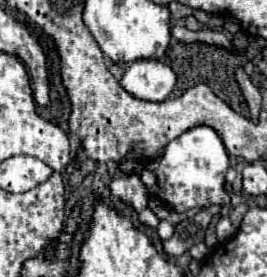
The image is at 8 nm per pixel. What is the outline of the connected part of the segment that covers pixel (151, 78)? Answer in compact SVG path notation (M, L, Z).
M134 61L120 79L120 85L142 101L164 101L176 85L176 73L160 61Z

